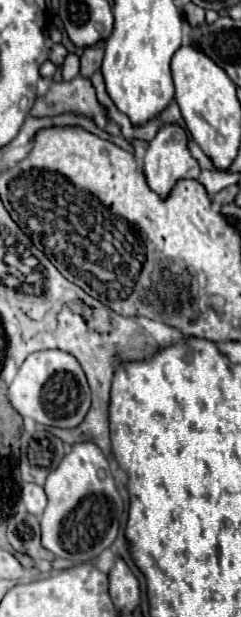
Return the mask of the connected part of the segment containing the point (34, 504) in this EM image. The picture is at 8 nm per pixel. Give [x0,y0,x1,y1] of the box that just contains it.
[23,484,47,516]

